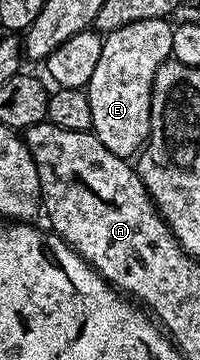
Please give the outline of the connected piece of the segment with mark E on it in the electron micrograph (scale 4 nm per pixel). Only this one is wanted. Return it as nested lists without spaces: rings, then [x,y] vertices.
[[[165,19],[132,21],[132,25],[105,32],[100,62],[84,88],[92,109],[92,134],[102,142],[104,149],[123,157],[134,157],[142,151],[150,133],[150,95],[154,92],[156,69],[160,69],[162,62],[172,56],[173,32],[174,27]]]

